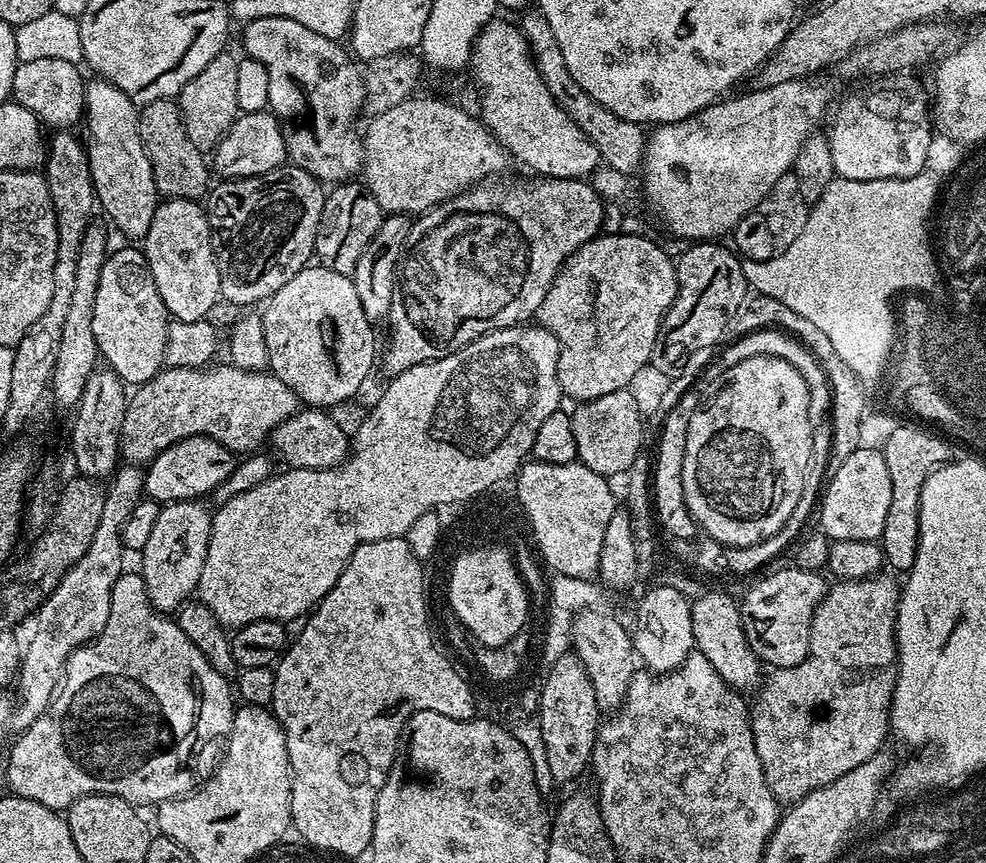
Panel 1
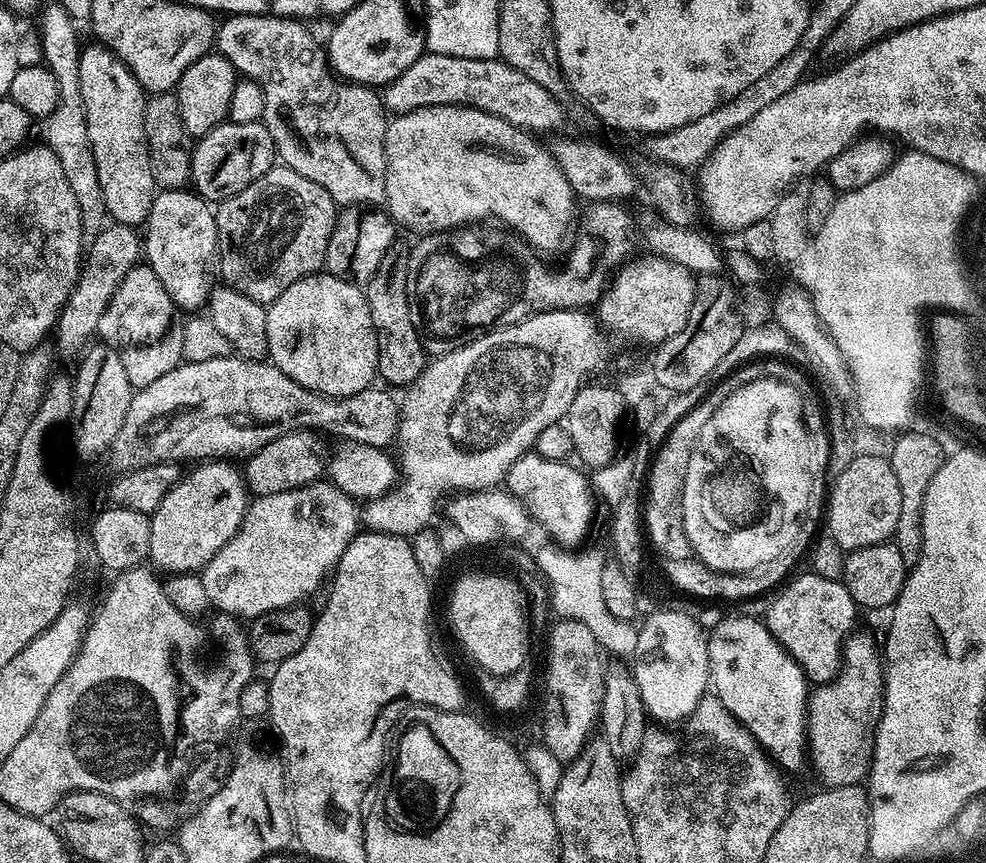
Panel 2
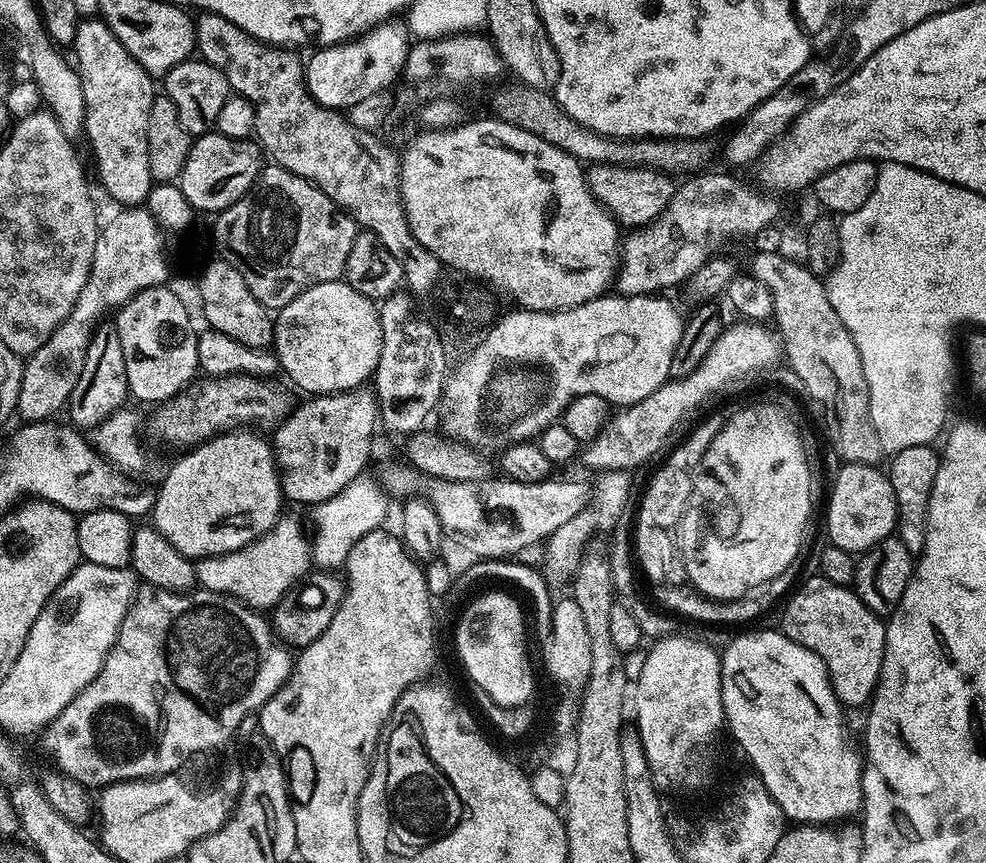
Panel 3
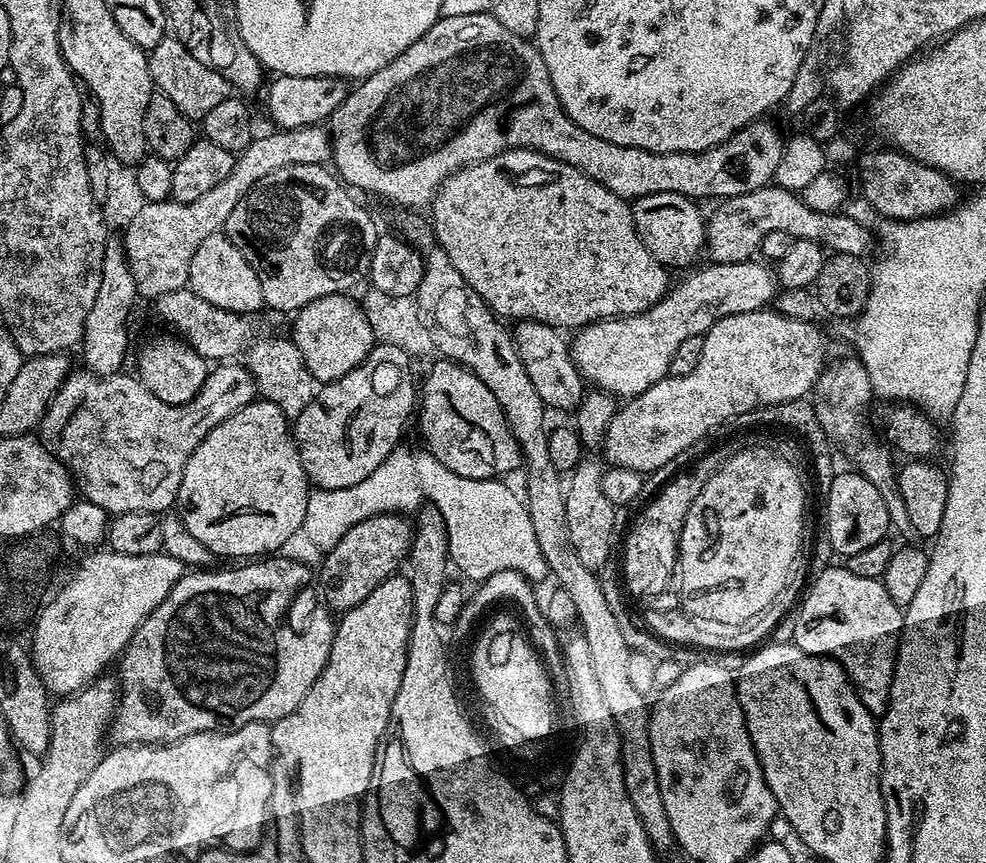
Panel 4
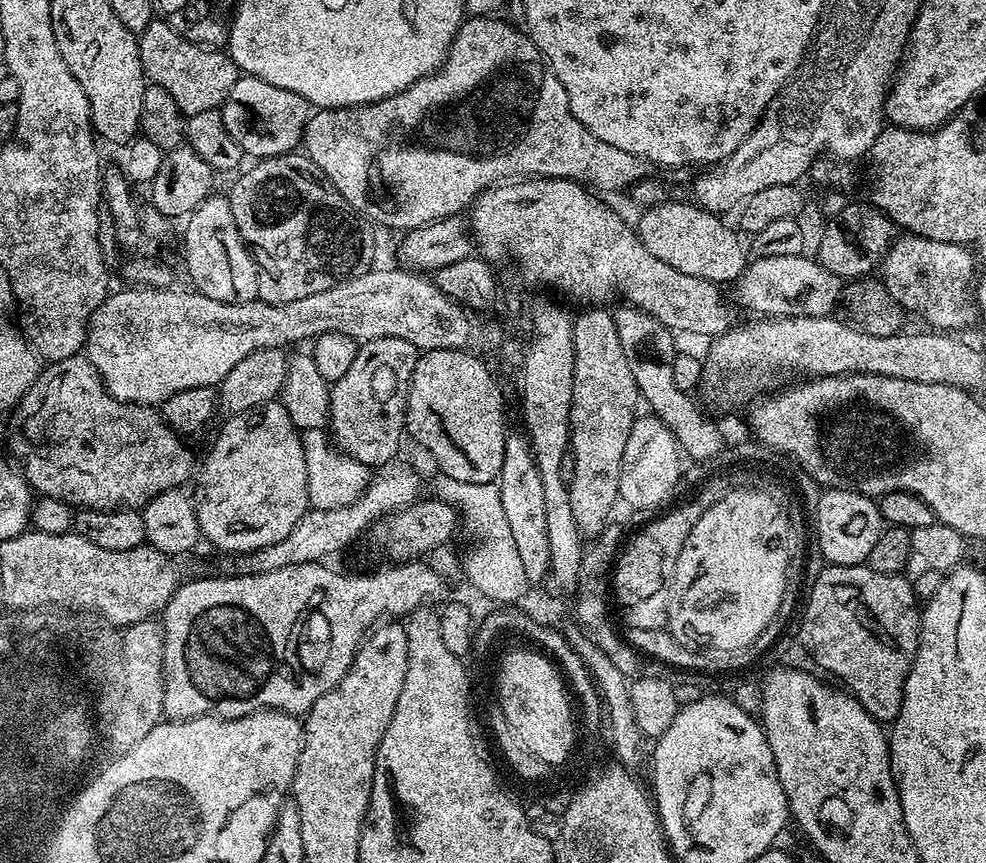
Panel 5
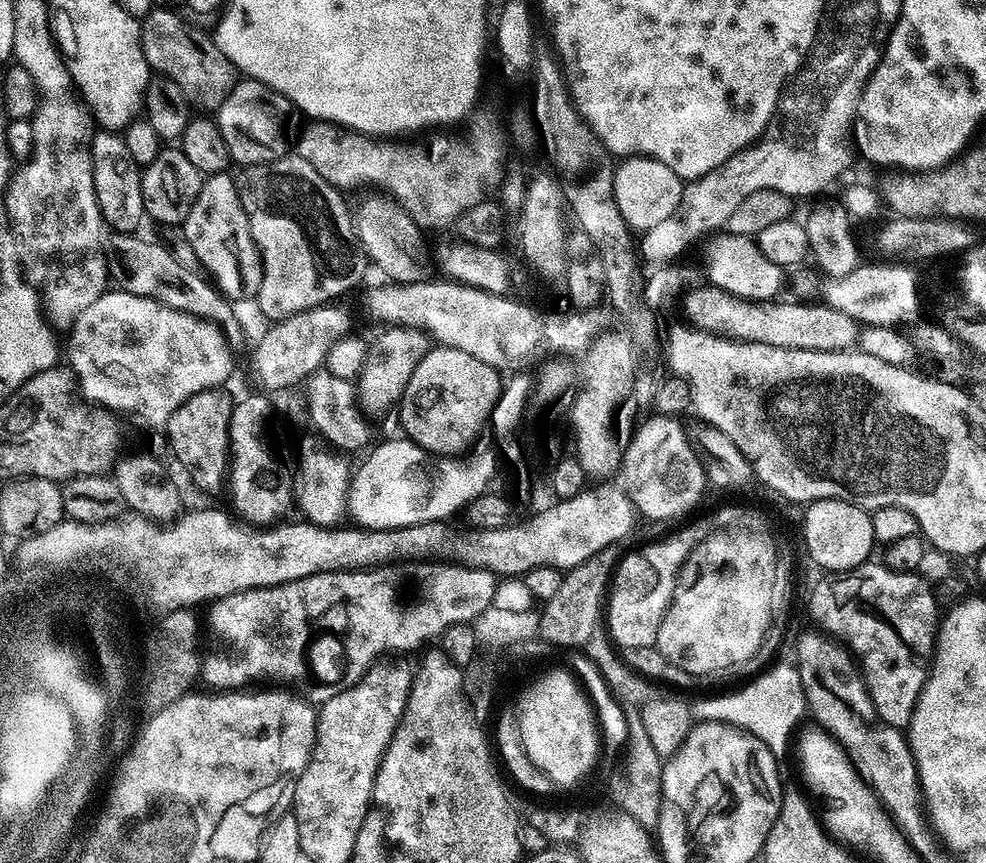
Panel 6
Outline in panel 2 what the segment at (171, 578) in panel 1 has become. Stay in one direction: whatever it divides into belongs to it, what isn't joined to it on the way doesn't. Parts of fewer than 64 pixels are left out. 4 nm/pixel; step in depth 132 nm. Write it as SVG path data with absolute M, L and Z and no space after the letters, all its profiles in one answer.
M217 458L193 467L196 469L189 476L181 475L177 479L176 485L162 498L158 510L152 513L148 560L161 573L199 573L244 525L250 491L245 484L245 473L232 464L235 463Z

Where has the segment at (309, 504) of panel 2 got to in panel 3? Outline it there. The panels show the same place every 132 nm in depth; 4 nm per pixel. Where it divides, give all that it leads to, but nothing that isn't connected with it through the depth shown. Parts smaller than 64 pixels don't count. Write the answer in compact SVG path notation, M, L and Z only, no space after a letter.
M282 518L271 532L258 540L252 540L237 552L197 559L196 582L205 592L220 592L223 596L241 600L250 608L268 610L287 597L292 587L295 589L304 580L302 578L312 563L310 540L307 535L304 537L299 522Z

